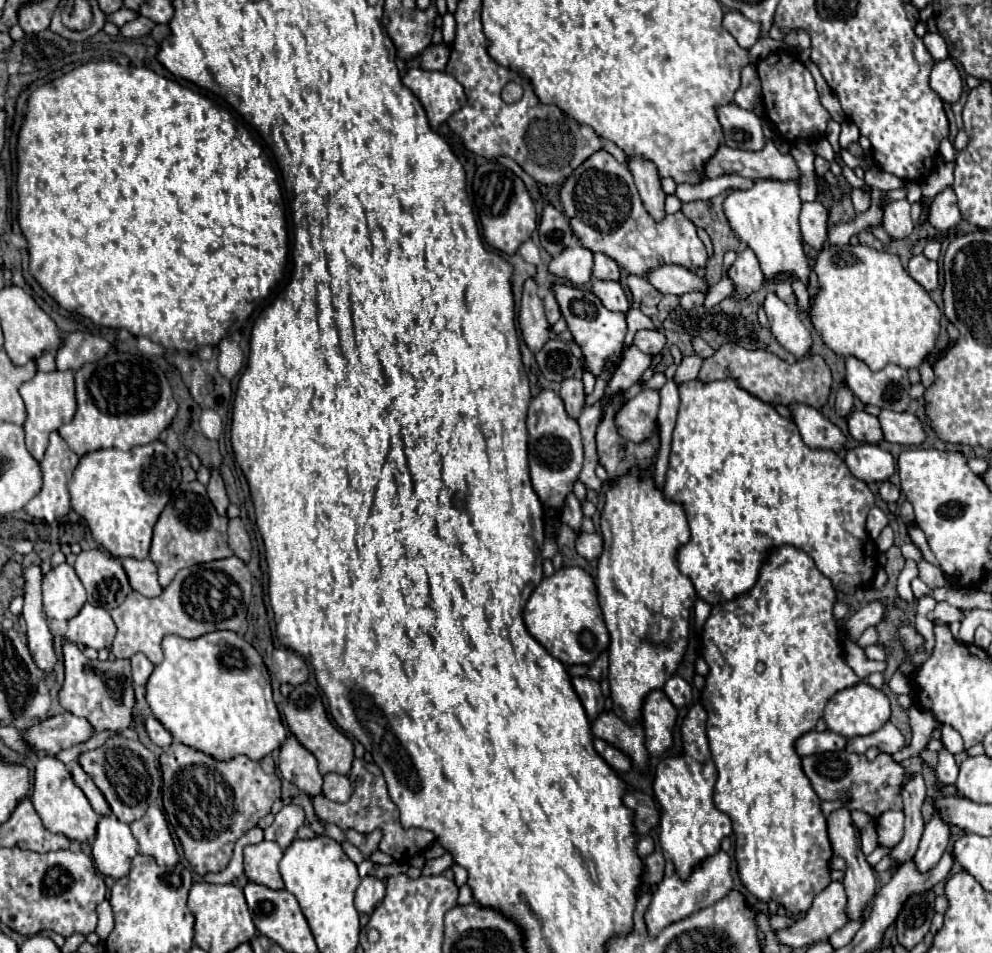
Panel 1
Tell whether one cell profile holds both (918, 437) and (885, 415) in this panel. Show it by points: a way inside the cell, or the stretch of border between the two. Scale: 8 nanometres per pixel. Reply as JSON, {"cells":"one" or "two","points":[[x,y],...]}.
{"cells":"one","points":[[900,421]]}

